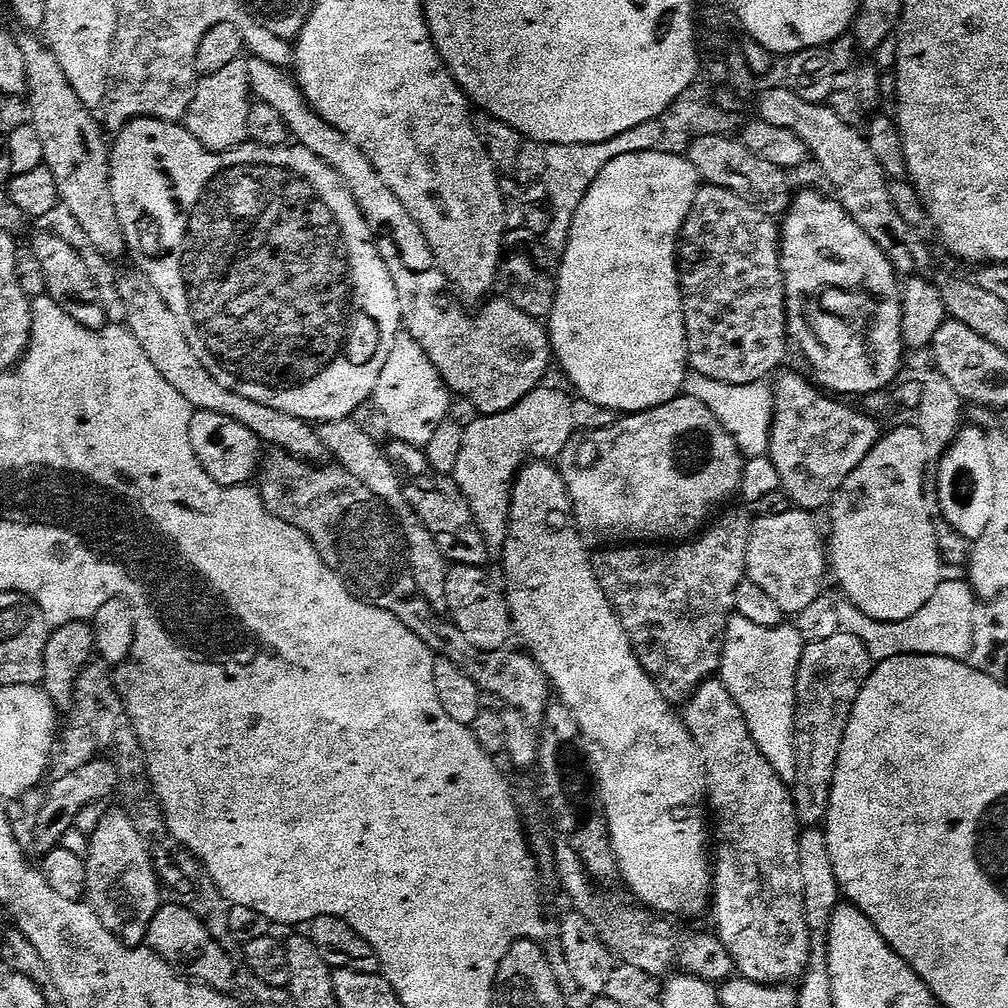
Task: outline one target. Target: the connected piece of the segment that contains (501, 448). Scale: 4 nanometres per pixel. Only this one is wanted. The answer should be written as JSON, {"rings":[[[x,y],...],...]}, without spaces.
{"rings":[[[541,386],[526,394],[526,398],[522,398],[522,402],[510,410],[493,416],[480,414],[475,418],[477,420],[472,425],[468,424],[463,429],[463,444],[458,454],[454,479],[468,499],[484,539],[489,545],[500,546],[508,539],[512,485],[520,469],[525,467],[529,459],[527,456],[533,452],[536,458],[559,457],[571,444],[577,431],[576,416],[572,413],[572,404],[566,393]]]}

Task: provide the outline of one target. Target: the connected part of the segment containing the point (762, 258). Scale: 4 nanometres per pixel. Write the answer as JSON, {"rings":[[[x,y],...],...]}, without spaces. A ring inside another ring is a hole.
{"rings":[[[705,183],[700,187],[698,191],[696,191],[696,197],[694,198],[694,202],[690,206],[690,214],[686,218],[686,222],[684,223],[684,231],[680,234],[680,242],[678,245],[678,263],[680,266],[680,287],[684,294],[684,321],[686,322],[686,334],[688,335],[688,362],[693,373],[699,374],[701,377],[705,377],[708,379],[717,380],[720,383],[726,384],[748,384],[754,383],[756,381],[763,381],[765,379],[764,375],[769,372],[769,374],[775,373],[777,369],[781,367],[780,364],[784,360],[784,355],[788,352],[788,344],[790,348],[790,337],[788,335],[788,310],[784,307],[784,275],[780,273],[780,241],[778,239],[778,228],[774,223],[772,225],[772,220],[767,216],[766,213],[763,212],[762,209],[759,208],[756,204],[751,204],[750,201],[747,200],[746,197],[743,196],[740,192],[735,192],[735,187],[729,186],[727,188],[723,188],[722,186],[718,186],[717,184]]]}

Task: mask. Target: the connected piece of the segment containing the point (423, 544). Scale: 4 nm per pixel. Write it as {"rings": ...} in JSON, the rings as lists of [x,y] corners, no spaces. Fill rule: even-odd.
{"rings":[[[352,418],[321,423],[318,431],[325,449],[336,455],[337,460],[335,461],[339,464],[339,467],[344,468],[350,474],[354,474],[354,478],[358,478],[367,488],[373,488],[383,500],[388,501],[389,505],[398,509],[398,519],[406,529],[408,556],[412,560],[414,578],[418,582],[420,595],[428,601],[433,609],[447,609],[446,578],[450,567],[449,561],[441,552],[440,547],[436,545],[436,540],[430,534],[430,530],[421,522],[420,515],[408,503],[405,481],[396,465],[388,459],[387,451],[373,438],[370,438],[364,430],[360,429]]]}

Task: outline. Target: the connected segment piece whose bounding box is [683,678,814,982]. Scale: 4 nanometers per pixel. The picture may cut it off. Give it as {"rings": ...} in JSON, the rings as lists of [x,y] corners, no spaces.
{"rings":[[[719,678],[705,680],[703,685],[696,689],[694,695],[687,701],[688,712],[683,713],[684,723],[692,730],[696,743],[702,746],[704,764],[708,767],[708,791],[710,793],[710,812],[716,815],[714,820],[714,844],[720,849],[714,852],[714,900],[716,896],[716,927],[720,940],[725,944],[726,950],[732,955],[735,971],[745,980],[756,976],[756,964],[764,968],[764,964],[788,964],[788,976],[794,982],[799,981],[808,970],[808,965],[814,955],[812,949],[812,932],[810,926],[810,913],[804,899],[802,871],[799,865],[799,842],[802,833],[802,825],[799,816],[796,815],[796,802],[791,787],[781,778],[772,763],[762,754],[762,750],[756,745],[752,737],[752,731],[735,698],[724,687],[724,681]]]}

